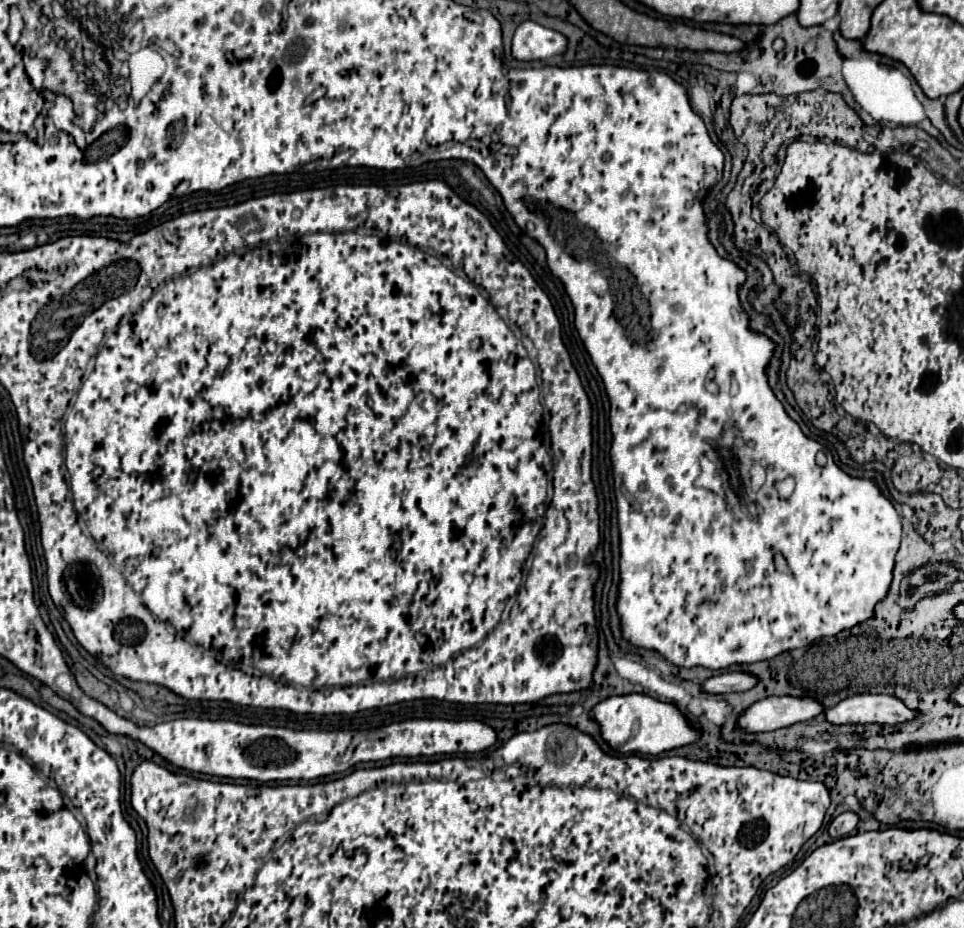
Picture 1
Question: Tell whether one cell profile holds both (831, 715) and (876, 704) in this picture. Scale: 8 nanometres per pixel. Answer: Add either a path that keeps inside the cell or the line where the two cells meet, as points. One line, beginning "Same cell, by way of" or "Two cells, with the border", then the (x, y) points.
Same cell, by way of (854, 711)

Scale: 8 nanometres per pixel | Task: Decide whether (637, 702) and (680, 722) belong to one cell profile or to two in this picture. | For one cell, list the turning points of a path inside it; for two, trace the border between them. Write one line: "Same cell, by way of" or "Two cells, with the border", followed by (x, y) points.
Same cell, by way of (658, 710)

